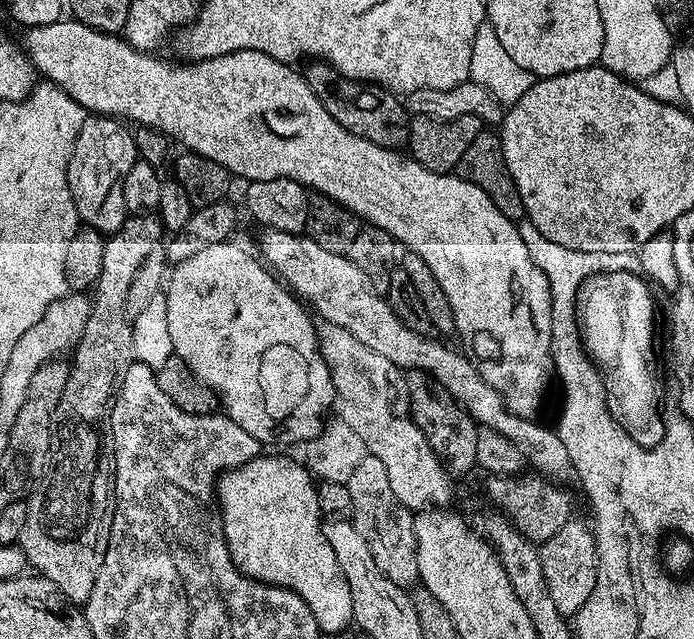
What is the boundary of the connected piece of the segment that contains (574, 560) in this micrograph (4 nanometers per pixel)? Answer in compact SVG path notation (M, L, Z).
M578 518L568 520L565 526L554 534L554 538L550 538L538 548L545 584L554 605L565 618L575 617L576 612L582 610L582 606L586 606L586 598L590 598L590 590L594 590L596 581L594 534L589 525L587 527L578 520Z

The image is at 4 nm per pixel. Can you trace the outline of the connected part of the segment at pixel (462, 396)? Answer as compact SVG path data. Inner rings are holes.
M271 230L261 233L260 244L264 247L263 259L267 267L289 289L299 293L313 311L322 316L323 321L342 326L342 330L350 330L358 342L370 346L370 350L378 350L382 358L390 358L390 362L401 370L432 375L471 414L477 425L492 428L510 438L517 450L522 452L525 461L542 476L564 482L564 479L573 475L574 469L565 443L555 429L550 430L536 423L538 421L535 419L514 414L505 404L504 396L478 374L475 361L469 355L440 344L439 339L410 330L410 326L403 324L398 314L392 312L387 299L372 289L370 278L366 278L366 274L362 274L362 270L358 270L358 266L354 266L347 255L339 256L318 246L318 242L306 234Z

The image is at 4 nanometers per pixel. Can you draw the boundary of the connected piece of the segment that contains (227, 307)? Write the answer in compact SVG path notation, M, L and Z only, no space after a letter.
M225 242L218 246L206 246L206 250L198 250L198 254L175 265L171 269L173 272L172 277L168 280L168 289L163 293L166 298L166 318L170 325L170 339L174 341L174 355L182 358L182 362L186 362L186 366L190 366L190 370L203 384L210 386L218 393L223 411L231 420L238 422L238 426L242 426L242 430L246 430L246 434L251 434L264 446L268 446L268 444L299 446L320 433L322 427L320 415L327 408L329 411L336 399L334 382L320 353L320 343L316 337L317 325L312 324L311 318L308 317L309 309L259 259L257 260L246 249L239 248L236 242Z

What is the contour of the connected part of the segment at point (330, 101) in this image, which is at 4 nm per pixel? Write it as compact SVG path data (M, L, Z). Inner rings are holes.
M312 62L309 65L308 69L303 69L304 80L310 90L314 90L318 102L322 102L326 110L330 110L330 118L334 118L334 122L346 126L350 134L358 134L383 148L400 150L407 145L410 113L397 93L389 92L379 84L346 78L338 70L334 70L334 66L323 62Z

